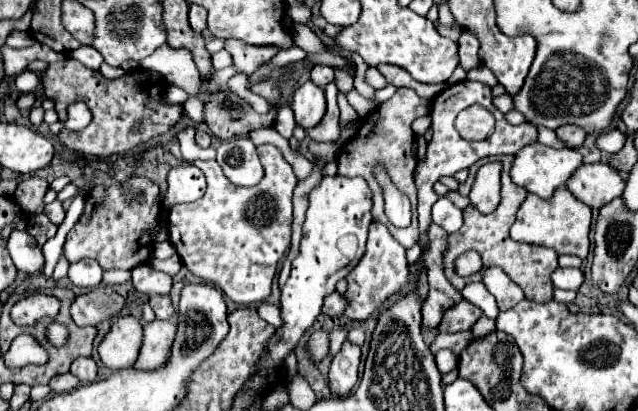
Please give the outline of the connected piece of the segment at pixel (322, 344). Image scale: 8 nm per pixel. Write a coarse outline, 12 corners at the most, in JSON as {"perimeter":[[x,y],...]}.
{"perimeter":[[313,331],[307,341],[309,357],[319,363],[329,349],[327,331]]}

